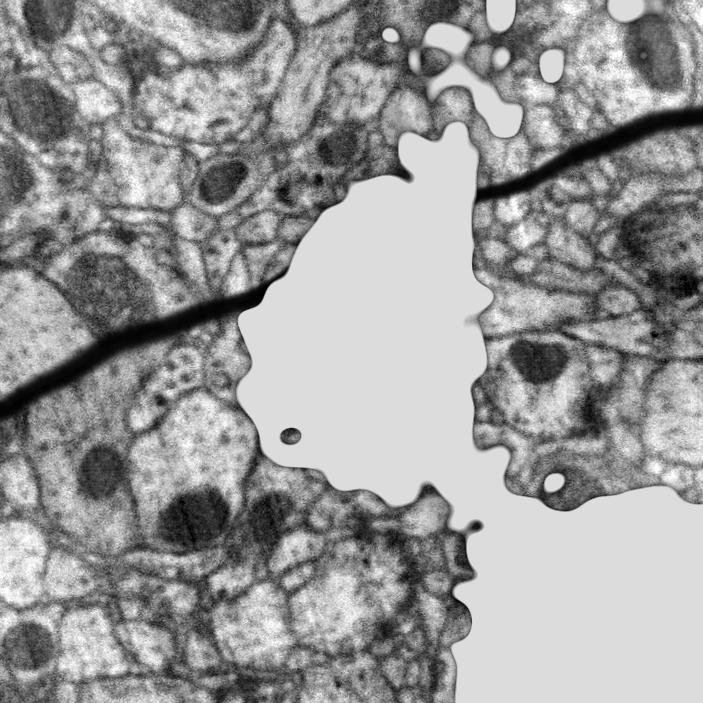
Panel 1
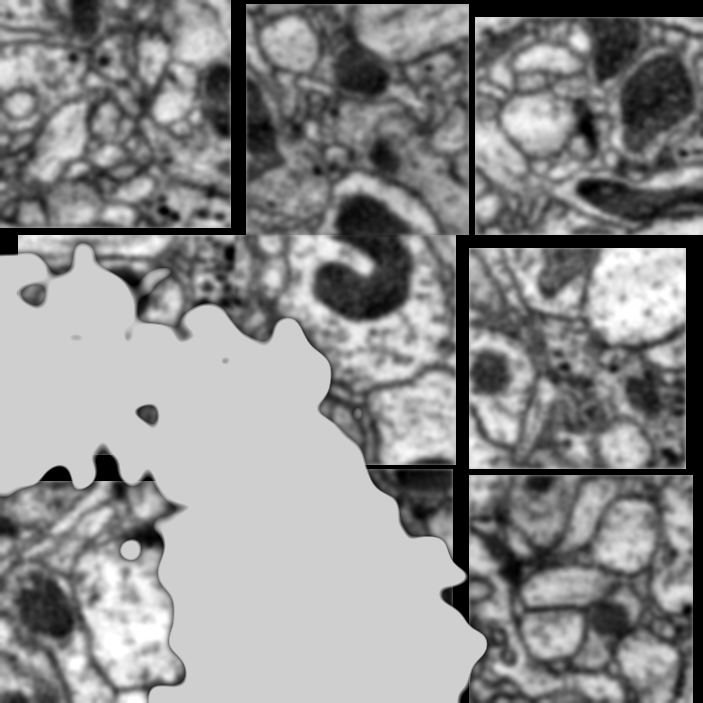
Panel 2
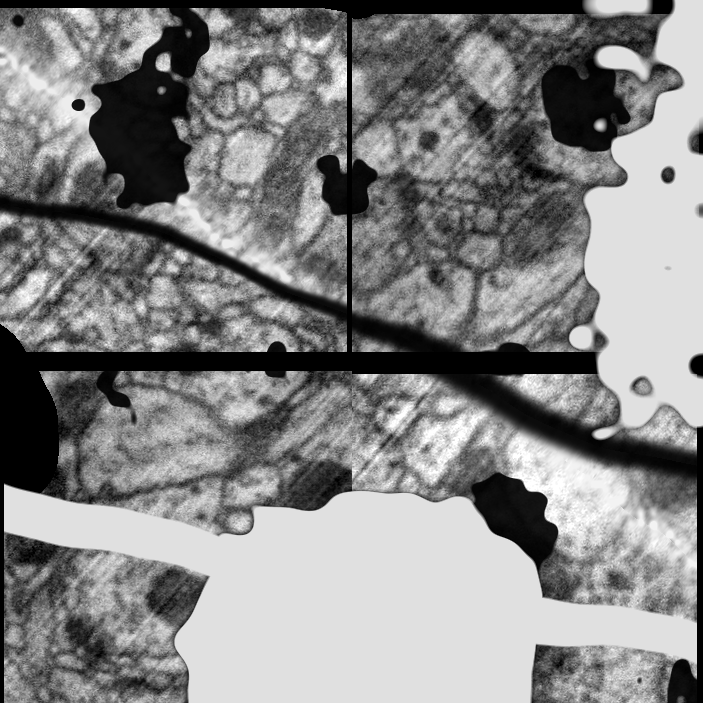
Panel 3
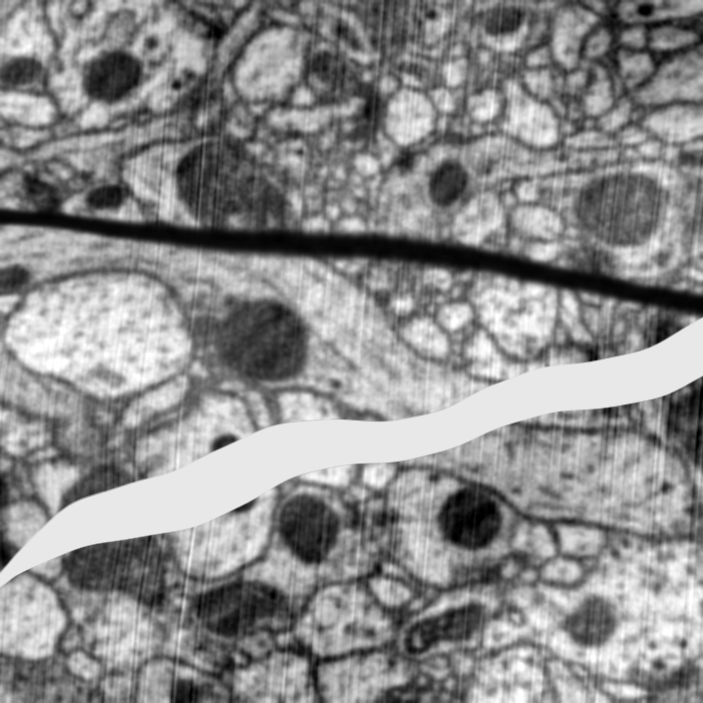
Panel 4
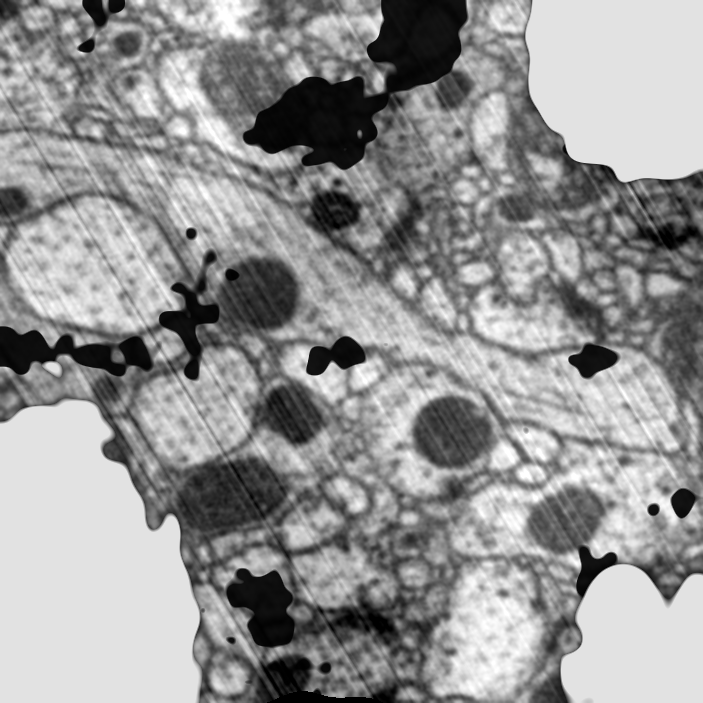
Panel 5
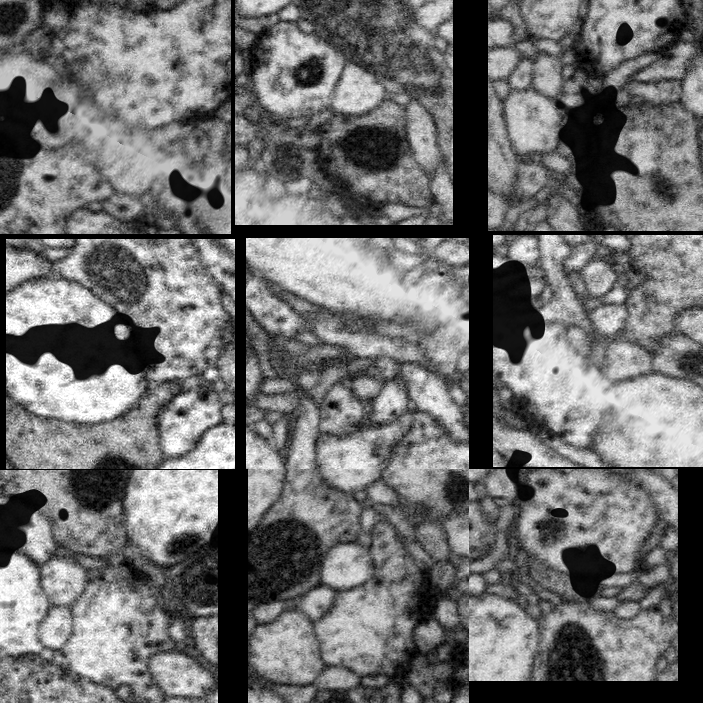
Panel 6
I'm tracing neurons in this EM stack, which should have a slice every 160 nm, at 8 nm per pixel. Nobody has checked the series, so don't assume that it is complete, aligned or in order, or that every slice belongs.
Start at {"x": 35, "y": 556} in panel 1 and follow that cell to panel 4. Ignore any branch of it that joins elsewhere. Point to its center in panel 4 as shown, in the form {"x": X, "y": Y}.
{"x": 26, "y": 620}

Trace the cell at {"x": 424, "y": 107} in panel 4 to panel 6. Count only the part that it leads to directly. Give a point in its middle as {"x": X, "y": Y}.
{"x": 357, "y": 91}

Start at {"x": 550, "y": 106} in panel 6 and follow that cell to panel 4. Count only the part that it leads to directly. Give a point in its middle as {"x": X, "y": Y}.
{"x": 531, "y": 121}

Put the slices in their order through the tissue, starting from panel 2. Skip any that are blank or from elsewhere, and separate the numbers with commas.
2, 1, 6, 3, 5, 4

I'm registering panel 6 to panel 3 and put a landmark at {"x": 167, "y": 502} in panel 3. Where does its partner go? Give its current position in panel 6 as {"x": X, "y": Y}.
{"x": 574, "y": 479}

